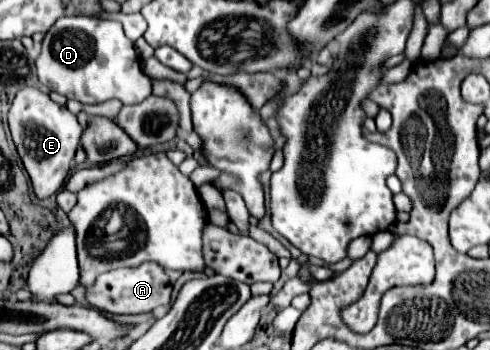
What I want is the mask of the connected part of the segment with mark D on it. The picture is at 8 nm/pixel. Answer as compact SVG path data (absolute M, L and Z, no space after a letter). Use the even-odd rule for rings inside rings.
M89 16L59 18L43 38L35 66L43 86L83 104L99 104L111 98L123 104L139 104L151 96L153 80L143 74L133 42L123 34L123 26L117 20L97 20Z

